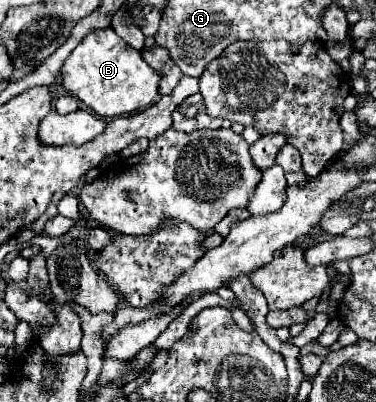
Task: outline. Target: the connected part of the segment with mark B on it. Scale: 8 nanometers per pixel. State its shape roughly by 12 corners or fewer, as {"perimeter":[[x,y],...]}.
{"perimeter":[[111,27],[81,39],[59,85],[105,119],[147,109],[157,71]]}

